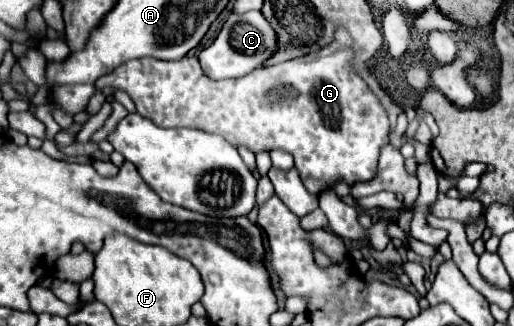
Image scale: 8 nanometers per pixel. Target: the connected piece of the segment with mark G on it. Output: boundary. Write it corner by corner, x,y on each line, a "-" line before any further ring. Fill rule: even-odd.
337,28
335,32
335,38
331,44
323,46
321,50
315,50
315,52
309,52
301,58
295,58
295,60
289,60
289,62
283,62
283,64
273,64
273,66
263,66
263,68
257,68
253,70
251,74
243,76
238,79
228,80
212,80
209,76
203,74
201,66
199,66
199,60
193,56
185,56
181,60
173,60
173,62
165,62
165,60
155,60
155,58
141,58
141,60
129,60
125,64
121,64
119,68
115,68
111,74
99,78
95,82
95,88
105,88
105,86
113,86
113,88
119,90
125,90
129,96
143,96
147,94
147,100
133,100
135,106
137,106
137,112
149,120
153,120
157,126
161,128
197,128
197,130
205,130
205,132
213,132
213,134
219,134
223,136
229,144
233,146
247,146
251,152
261,152
261,150
275,150
275,148
281,148
285,152
289,152
293,158
295,158
295,166
303,178
303,184
309,188
309,192
315,192
315,194
321,194
323,190
331,188
339,178
343,178
347,184
351,182
357,182
357,180
373,180
375,174
377,174
377,164
379,164
379,152
381,148
389,142
389,120
387,120
387,112
385,108
381,106
379,98
371,92
371,88
367,86
367,82
353,70
353,38
349,36
349,32
345,28

